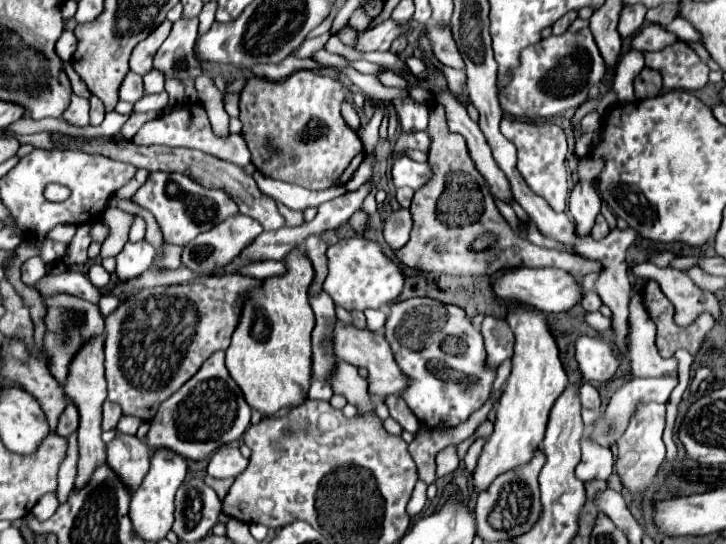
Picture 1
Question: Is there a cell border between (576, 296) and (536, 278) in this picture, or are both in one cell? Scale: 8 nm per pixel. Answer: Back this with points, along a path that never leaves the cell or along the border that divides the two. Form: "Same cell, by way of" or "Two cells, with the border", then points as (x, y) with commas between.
Same cell, by way of (553, 295), (540, 277)

